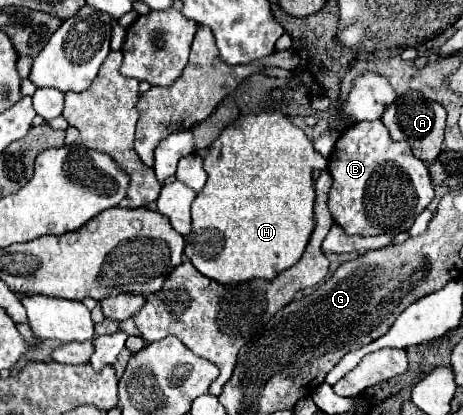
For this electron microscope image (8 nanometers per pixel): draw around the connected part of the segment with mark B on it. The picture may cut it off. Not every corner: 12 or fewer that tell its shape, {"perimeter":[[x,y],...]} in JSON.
{"perimeter":[[381,120],[329,158],[333,220],[399,234],[435,198],[423,160]]}

